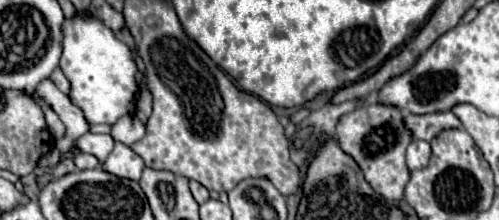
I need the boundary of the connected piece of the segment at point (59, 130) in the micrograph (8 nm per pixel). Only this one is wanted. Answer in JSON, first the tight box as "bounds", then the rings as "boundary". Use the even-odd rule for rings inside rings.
{"bounds":[36,100,64,138],"boundary":[[[36,100],[36,102],[40,104],[40,108],[42,108],[44,116],[46,116],[46,124],[48,124],[48,130],[52,132],[52,136],[60,138],[64,134],[64,124],[60,122],[60,118],[56,116],[56,112],[52,110],[52,106],[46,100]]]}

